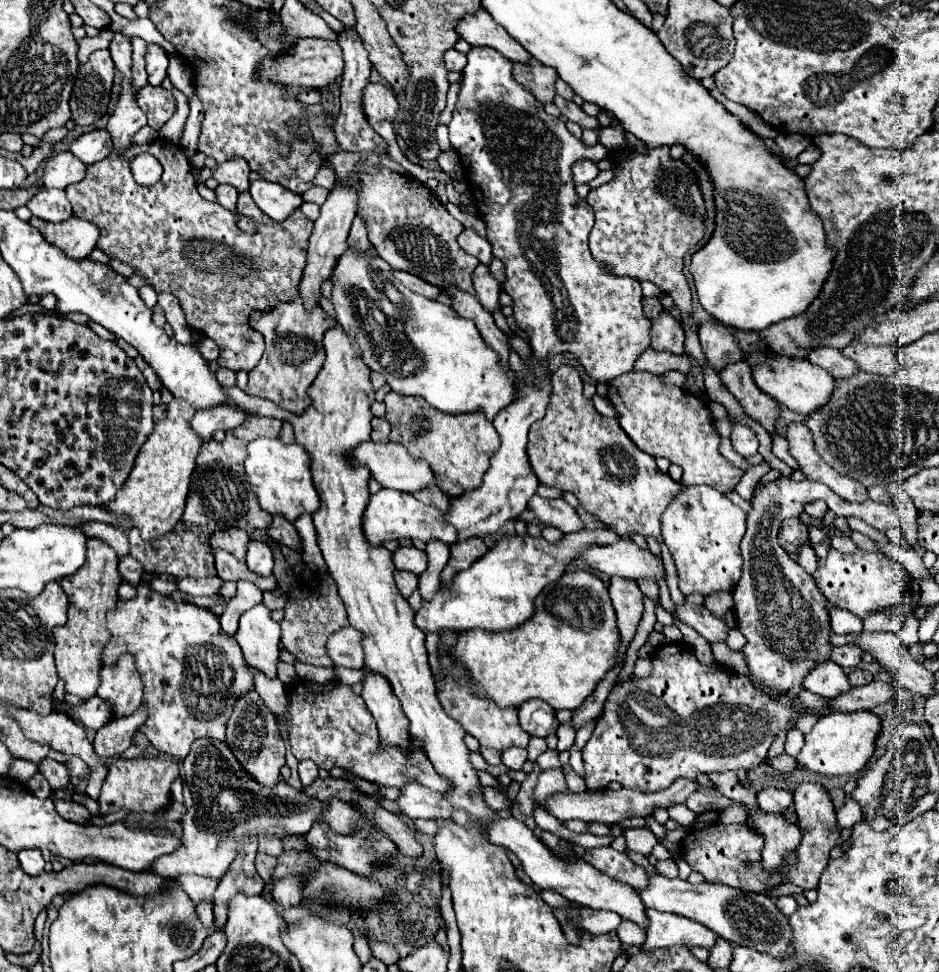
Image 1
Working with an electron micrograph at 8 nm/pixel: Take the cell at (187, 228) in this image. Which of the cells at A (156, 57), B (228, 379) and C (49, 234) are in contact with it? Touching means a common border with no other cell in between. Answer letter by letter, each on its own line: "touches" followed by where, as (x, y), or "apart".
A: apart
B: touches (228, 368)
C: touches (91, 222)

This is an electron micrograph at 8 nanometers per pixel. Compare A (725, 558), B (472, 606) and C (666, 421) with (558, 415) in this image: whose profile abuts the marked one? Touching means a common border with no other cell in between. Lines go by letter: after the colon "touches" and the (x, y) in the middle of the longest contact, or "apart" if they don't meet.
A: touches (667, 545)
B: touches (614, 530)
C: touches (632, 442)

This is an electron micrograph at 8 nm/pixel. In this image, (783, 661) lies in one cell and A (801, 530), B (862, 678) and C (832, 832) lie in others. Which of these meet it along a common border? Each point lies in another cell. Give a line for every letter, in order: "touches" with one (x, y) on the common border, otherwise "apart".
A: touches (778, 532)
B: apart
C: apart

